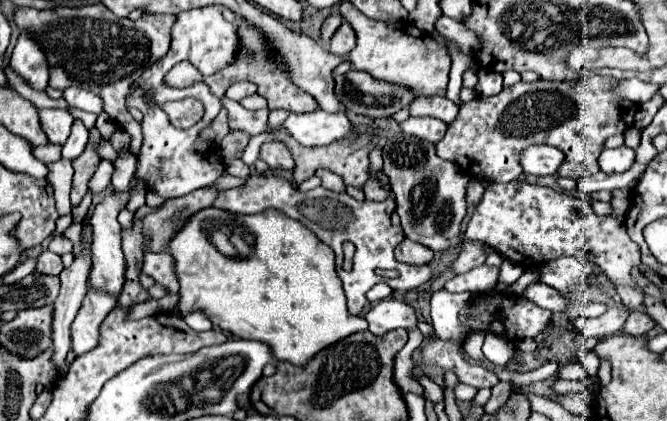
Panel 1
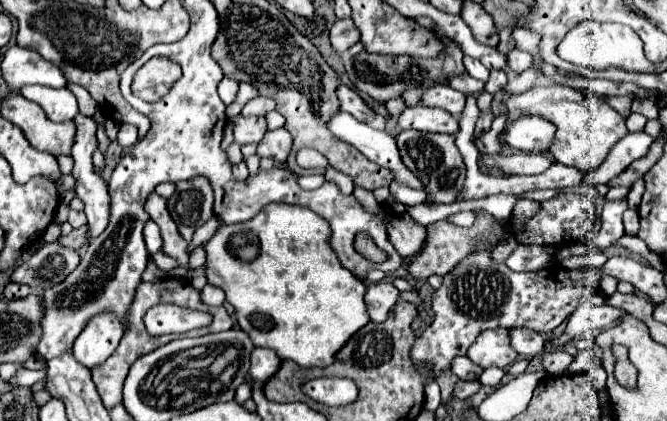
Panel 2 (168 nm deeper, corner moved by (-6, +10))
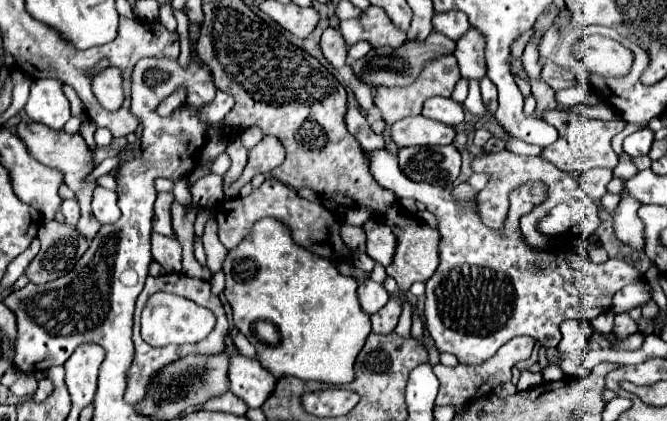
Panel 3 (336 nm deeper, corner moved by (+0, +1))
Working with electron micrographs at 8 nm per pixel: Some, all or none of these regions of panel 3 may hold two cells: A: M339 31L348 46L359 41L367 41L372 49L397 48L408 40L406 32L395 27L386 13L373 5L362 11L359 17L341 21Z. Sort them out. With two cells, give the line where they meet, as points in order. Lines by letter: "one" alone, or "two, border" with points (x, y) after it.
A: one

